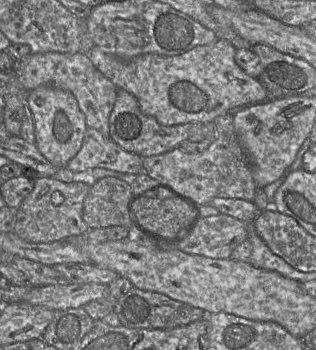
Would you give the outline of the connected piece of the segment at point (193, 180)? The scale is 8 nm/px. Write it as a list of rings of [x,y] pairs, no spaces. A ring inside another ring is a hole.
[[[224,114],[213,120],[215,140],[200,153],[189,153],[176,147],[163,154],[144,157],[143,172],[177,197],[197,205],[208,205],[214,198],[237,198],[253,201],[257,191],[252,170],[236,135],[233,116]]]

